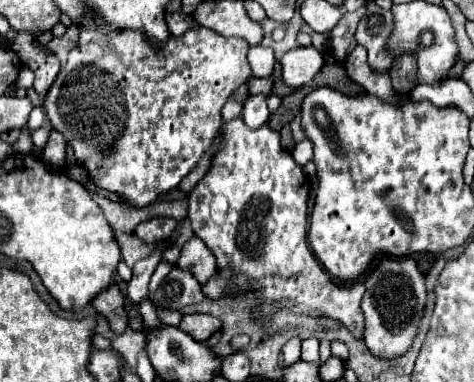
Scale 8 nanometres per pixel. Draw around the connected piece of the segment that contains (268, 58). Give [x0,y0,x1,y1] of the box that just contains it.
[248,47,274,79]

